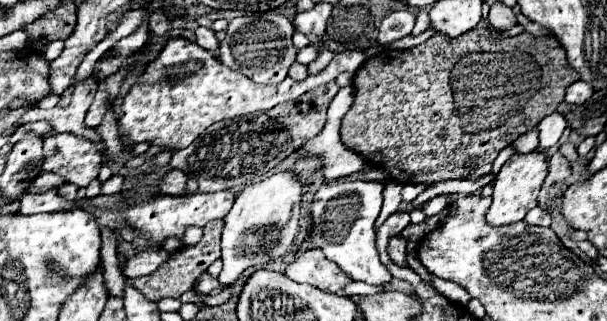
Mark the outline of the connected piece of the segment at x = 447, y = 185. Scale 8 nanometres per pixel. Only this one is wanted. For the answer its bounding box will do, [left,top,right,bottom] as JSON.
[412,173,495,207]

